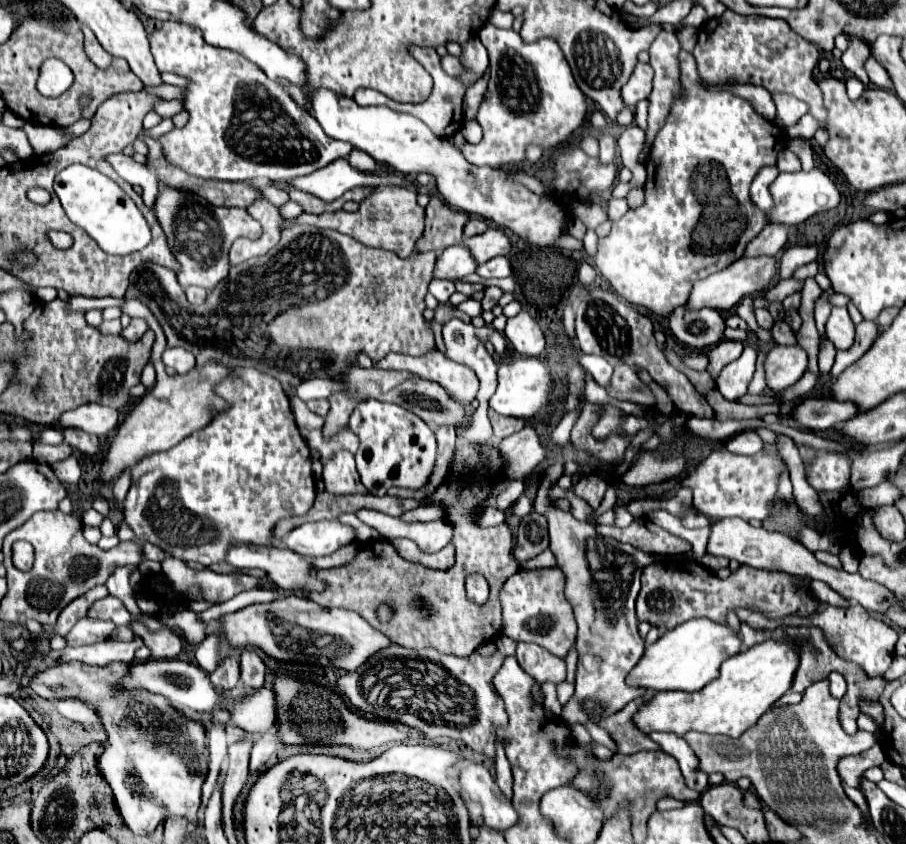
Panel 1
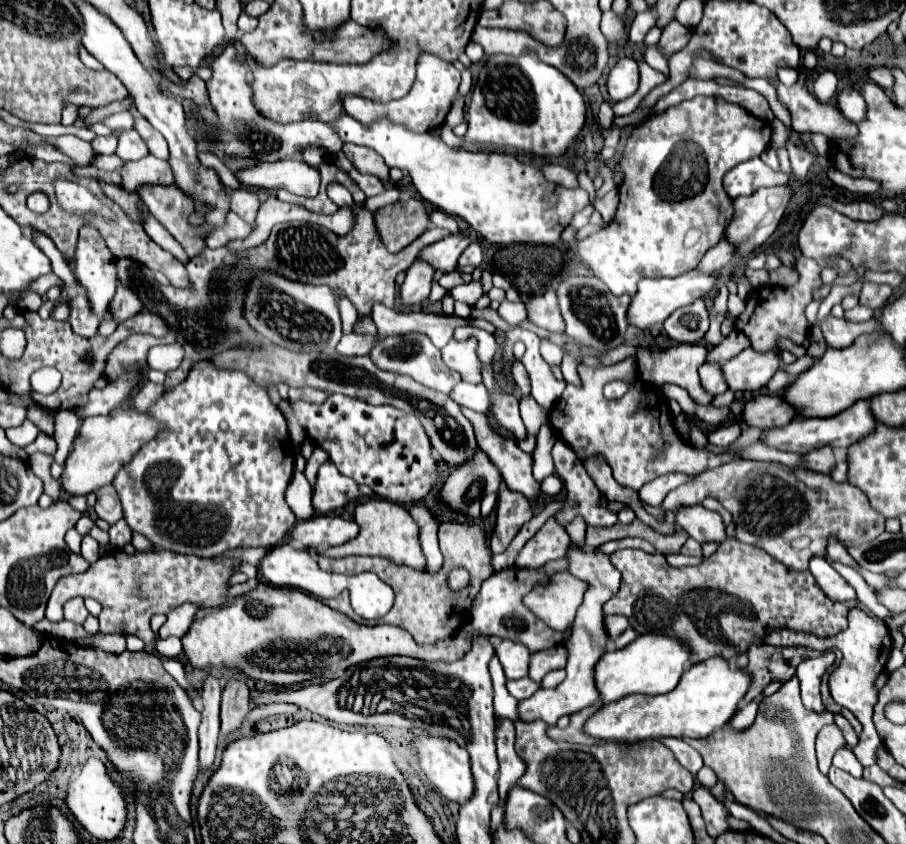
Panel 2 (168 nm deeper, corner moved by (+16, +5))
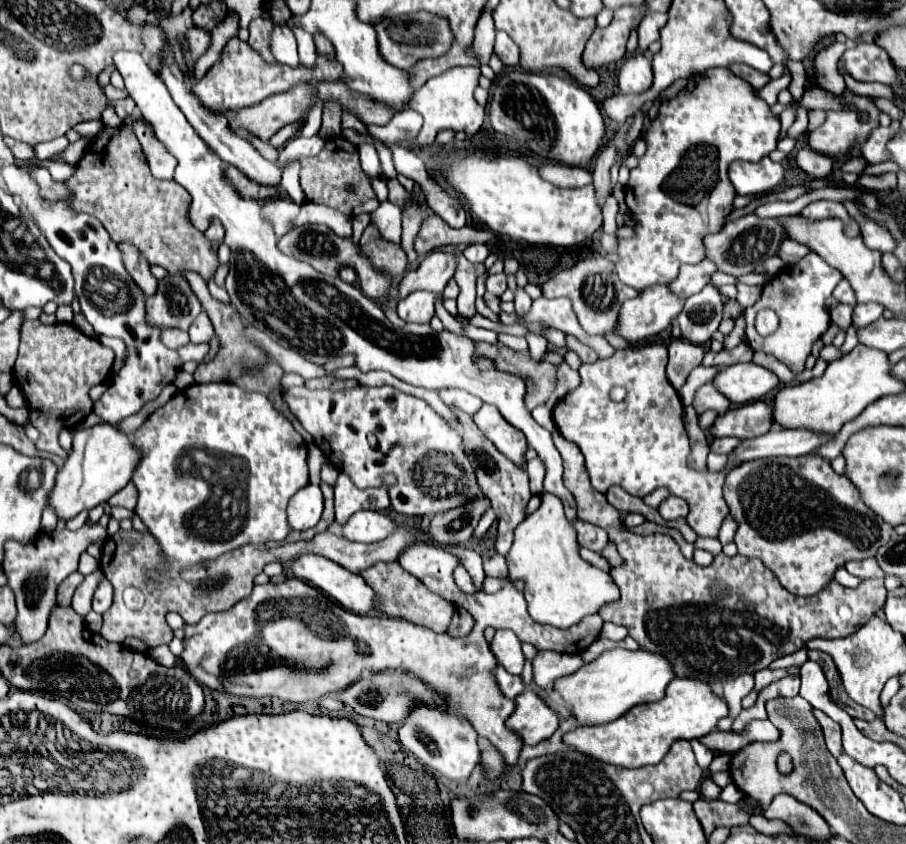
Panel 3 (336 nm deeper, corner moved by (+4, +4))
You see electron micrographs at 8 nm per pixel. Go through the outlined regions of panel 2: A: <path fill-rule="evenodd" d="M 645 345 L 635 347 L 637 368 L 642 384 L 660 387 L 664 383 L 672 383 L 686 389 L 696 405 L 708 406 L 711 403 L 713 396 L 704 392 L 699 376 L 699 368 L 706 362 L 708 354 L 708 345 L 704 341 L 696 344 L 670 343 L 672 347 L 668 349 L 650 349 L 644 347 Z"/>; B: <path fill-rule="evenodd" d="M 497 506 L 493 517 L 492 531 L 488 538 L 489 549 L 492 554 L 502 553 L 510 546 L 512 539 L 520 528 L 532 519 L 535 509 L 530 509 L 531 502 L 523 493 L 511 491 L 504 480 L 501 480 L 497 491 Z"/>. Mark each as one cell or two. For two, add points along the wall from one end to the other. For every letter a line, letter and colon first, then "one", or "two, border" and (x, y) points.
A: one
B: one

